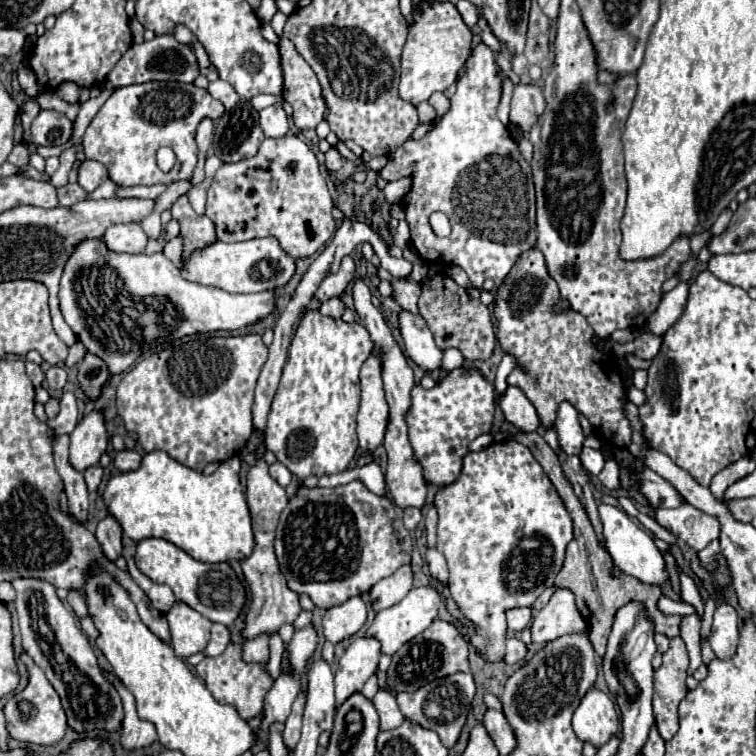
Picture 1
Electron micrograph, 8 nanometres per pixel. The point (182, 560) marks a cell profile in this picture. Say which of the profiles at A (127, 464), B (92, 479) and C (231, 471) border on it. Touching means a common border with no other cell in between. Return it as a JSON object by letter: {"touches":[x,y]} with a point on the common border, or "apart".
{"A":"apart","B":"apart","C":{"touches":[183,550]}}

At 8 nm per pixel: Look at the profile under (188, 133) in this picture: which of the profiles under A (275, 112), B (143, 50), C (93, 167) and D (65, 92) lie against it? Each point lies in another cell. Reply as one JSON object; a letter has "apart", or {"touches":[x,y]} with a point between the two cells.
{"A":"apart","B":{"touches":[152,80]},"C":{"touches":[100,162]},"D":"apart"}

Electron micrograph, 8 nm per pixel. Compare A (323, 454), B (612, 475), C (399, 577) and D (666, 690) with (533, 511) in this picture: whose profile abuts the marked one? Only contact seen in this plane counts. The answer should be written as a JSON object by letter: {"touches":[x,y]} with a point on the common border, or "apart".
{"A":"apart","B":"apart","C":"apart","D":"apart"}

